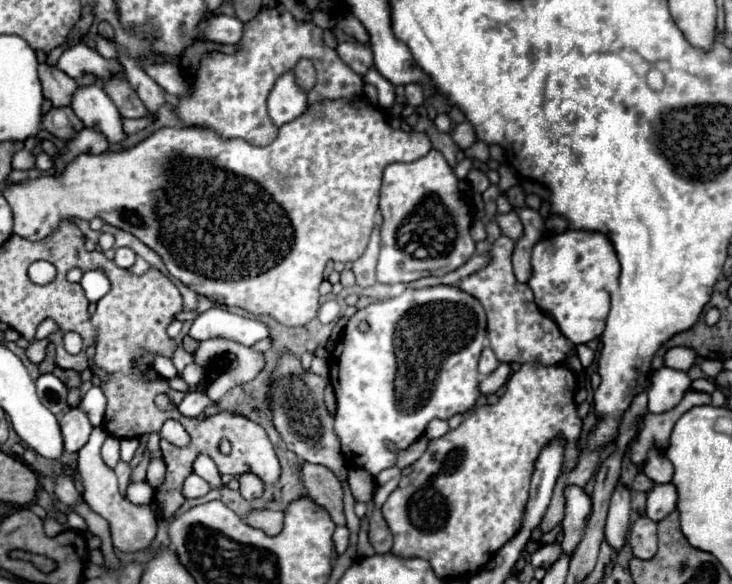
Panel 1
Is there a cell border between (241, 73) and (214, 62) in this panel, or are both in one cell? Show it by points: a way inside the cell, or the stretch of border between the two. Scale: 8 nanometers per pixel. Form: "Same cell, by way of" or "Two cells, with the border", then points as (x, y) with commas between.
Same cell, by way of (227, 68)

